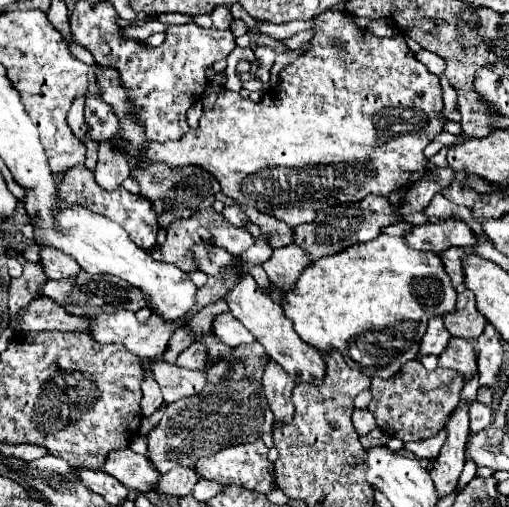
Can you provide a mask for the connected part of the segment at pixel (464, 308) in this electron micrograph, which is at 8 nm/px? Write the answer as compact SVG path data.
M462 288L458 292L456 312L446 314L444 322L446 322L446 330L450 330L452 336L458 336L458 338L464 338L464 340L478 338L482 334L484 326L488 324L486 318L476 308L474 294L466 288Z

